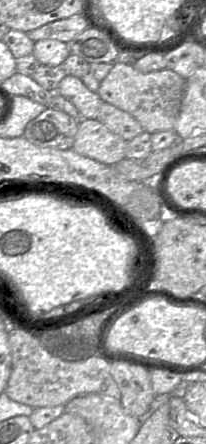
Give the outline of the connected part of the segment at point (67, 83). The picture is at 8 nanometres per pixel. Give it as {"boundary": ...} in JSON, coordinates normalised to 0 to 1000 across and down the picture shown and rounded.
{"boundary":[[[320,169],[291,182],[272,209],[354,232],[393,266],[471,268],[500,225],[471,207],[437,205],[393,176]]]}

